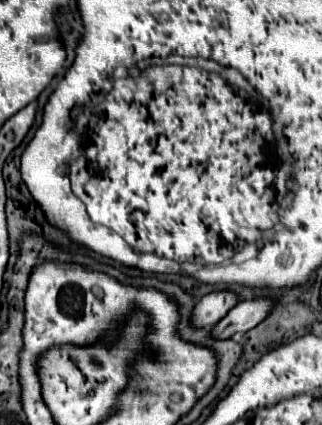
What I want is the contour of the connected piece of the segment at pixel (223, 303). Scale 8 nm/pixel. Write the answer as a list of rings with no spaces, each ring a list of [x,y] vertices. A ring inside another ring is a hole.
[[[212,292],[196,302],[190,322],[194,328],[212,326],[220,318],[224,318],[234,304],[236,304],[236,296],[232,292]]]

